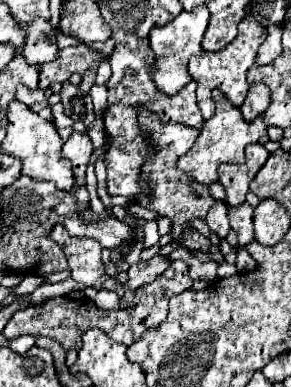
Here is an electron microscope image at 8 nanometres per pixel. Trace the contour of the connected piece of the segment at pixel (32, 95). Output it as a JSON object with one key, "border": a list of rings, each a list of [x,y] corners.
{"border":[[[19,85],[17,87],[17,99],[21,99],[25,105],[33,105],[33,103],[41,103],[41,101],[45,101],[45,99],[49,99],[49,95],[51,95],[51,91],[49,89],[29,89],[29,87],[25,87],[25,85]]]}

